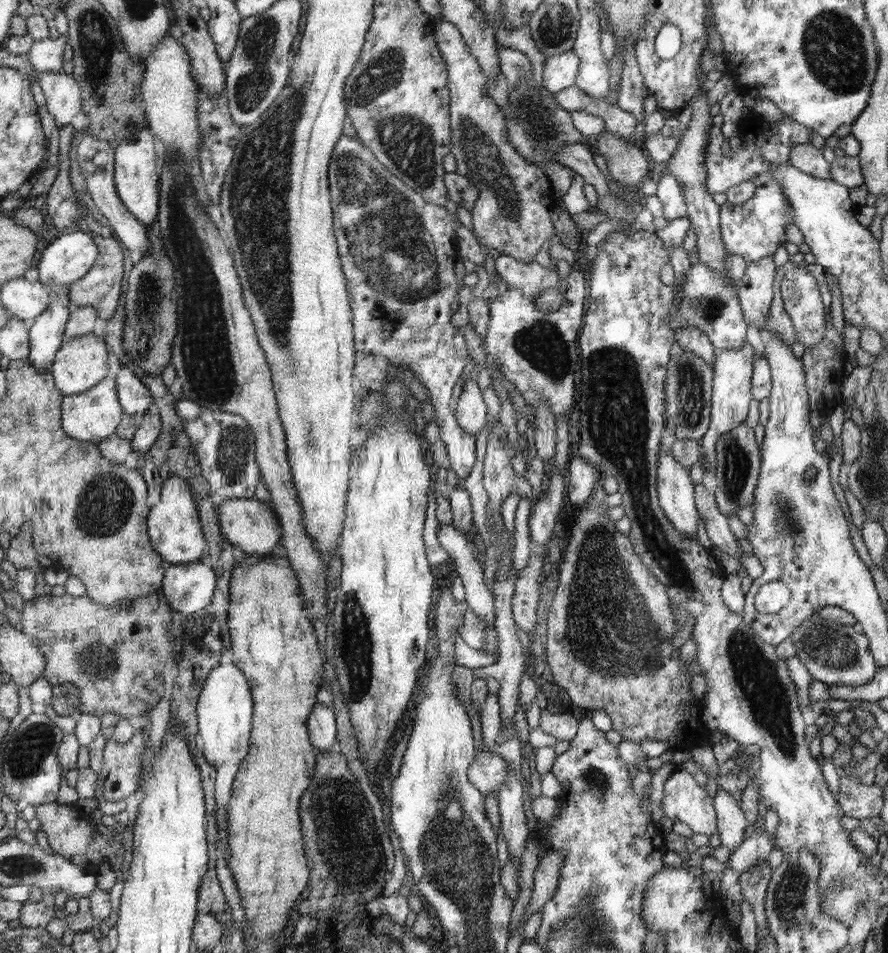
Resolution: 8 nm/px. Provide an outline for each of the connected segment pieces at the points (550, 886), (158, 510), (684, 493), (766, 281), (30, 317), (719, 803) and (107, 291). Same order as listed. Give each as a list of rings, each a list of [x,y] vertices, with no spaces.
[[[564,851],[547,852],[533,873],[534,888],[529,903],[525,907],[528,918],[541,910],[554,894],[559,881],[559,868],[564,862]]]
[[[172,476],[164,481],[160,500],[156,506],[152,506],[149,535],[152,547],[162,555],[163,561],[169,562],[170,565],[196,562],[202,556],[206,539],[202,534],[198,509],[193,503],[187,479]]]
[[[668,447],[659,450],[659,503],[675,529],[696,540],[699,513],[695,503],[695,484],[689,470],[678,464],[669,450]]]
[[[772,257],[747,264],[744,277],[736,287],[742,316],[747,324],[755,323],[763,333],[773,302],[776,270]]]
[[[22,277],[3,285],[6,307],[29,327],[50,307],[50,293],[40,281],[28,281]]]
[[[722,788],[718,789],[715,796],[715,807],[719,811],[721,846],[728,848],[732,854],[744,842],[744,830],[749,822],[740,809],[739,801]]]
[[[93,234],[93,236],[95,236],[96,244],[99,244],[99,260],[85,277],[80,278],[71,286],[71,306],[69,308],[90,306],[98,312],[99,318],[110,320],[120,303],[120,294],[122,294],[120,284],[122,284],[124,274],[126,274],[124,264],[122,264],[122,260],[124,260],[122,246],[120,246],[119,240],[114,237],[102,237],[98,234]]]

